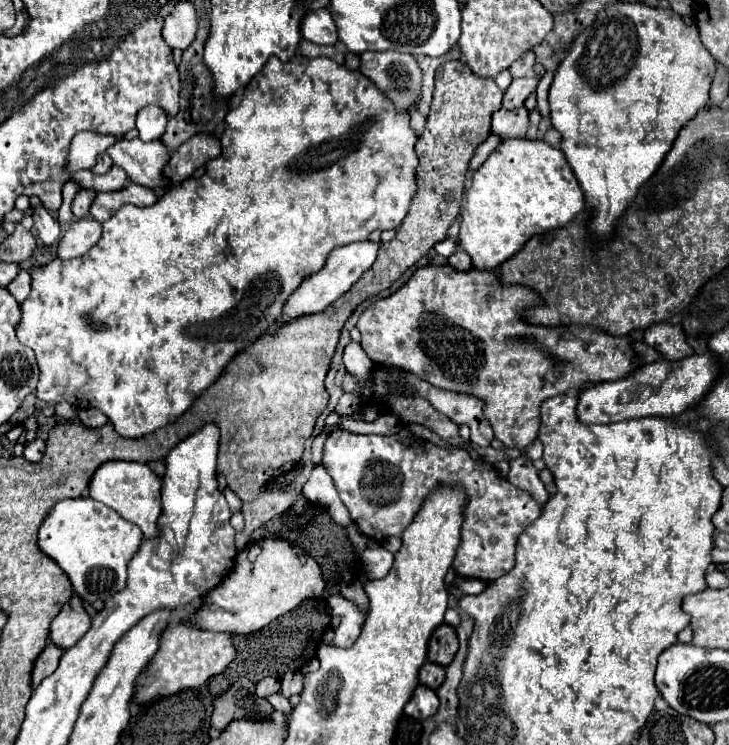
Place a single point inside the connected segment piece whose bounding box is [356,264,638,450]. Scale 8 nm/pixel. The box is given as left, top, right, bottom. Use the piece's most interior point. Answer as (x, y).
(461, 331)

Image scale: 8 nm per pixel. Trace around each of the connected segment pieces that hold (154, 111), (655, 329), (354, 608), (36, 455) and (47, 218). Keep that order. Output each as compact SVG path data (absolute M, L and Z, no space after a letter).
M146 106L138 112L138 118L136 118L136 128L140 132L140 140L144 142L150 142L150 140L158 140L162 138L164 130L166 130L166 114L162 112L162 108L158 106Z
M658 322L644 330L642 334L644 342L656 350L668 360L682 360L694 354L694 350L688 346L684 330L680 326L674 326L670 322Z
M330 596L326 598L330 614L340 618L340 626L336 628L334 646L348 648L356 642L356 638L362 632L362 626L366 622L366 612L360 610L360 606L352 600L346 600L342 596Z
M34 438L32 442L26 442L26 448L24 448L24 458L26 460L38 462L42 456L44 456L44 440Z
M42 204L34 206L32 210L34 210L34 214L32 214L32 218L34 218L34 234L46 246L52 246L60 238L60 232L62 232L60 226L58 226L58 222L52 218L52 214Z

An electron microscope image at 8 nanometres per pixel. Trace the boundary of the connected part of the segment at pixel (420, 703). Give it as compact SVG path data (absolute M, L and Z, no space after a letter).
M418 686L414 690L414 696L412 700L406 704L404 712L416 720L428 720L432 718L436 712L438 712L438 696L436 692L428 690L426 686Z

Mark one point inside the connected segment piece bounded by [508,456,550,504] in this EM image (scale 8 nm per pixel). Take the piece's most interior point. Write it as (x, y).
(523, 474)

